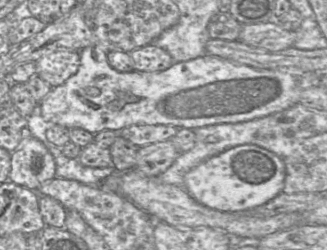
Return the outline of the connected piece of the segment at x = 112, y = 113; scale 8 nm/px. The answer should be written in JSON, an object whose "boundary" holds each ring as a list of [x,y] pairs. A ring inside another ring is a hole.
{"boundary":[[[91,46],[80,52],[78,71],[62,85],[53,87],[38,104],[38,115],[47,124],[58,124],[68,129],[81,128],[93,134],[103,131],[119,131],[139,124],[163,124],[178,128],[240,123],[281,112],[294,105],[294,91],[301,75],[270,69],[257,69],[217,56],[205,54],[198,58],[176,62],[160,72],[120,72],[108,63],[106,46]]]}

